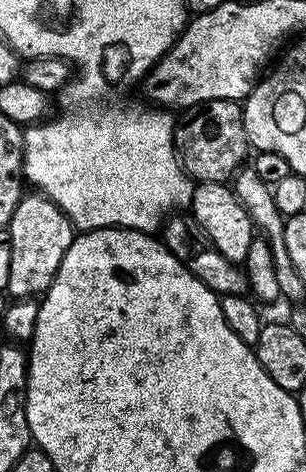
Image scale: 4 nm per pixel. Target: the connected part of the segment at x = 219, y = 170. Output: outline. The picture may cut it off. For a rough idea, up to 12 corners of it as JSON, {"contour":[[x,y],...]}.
{"contour":[[212,100],[174,123],[195,183],[233,179],[247,161],[242,106]]}

